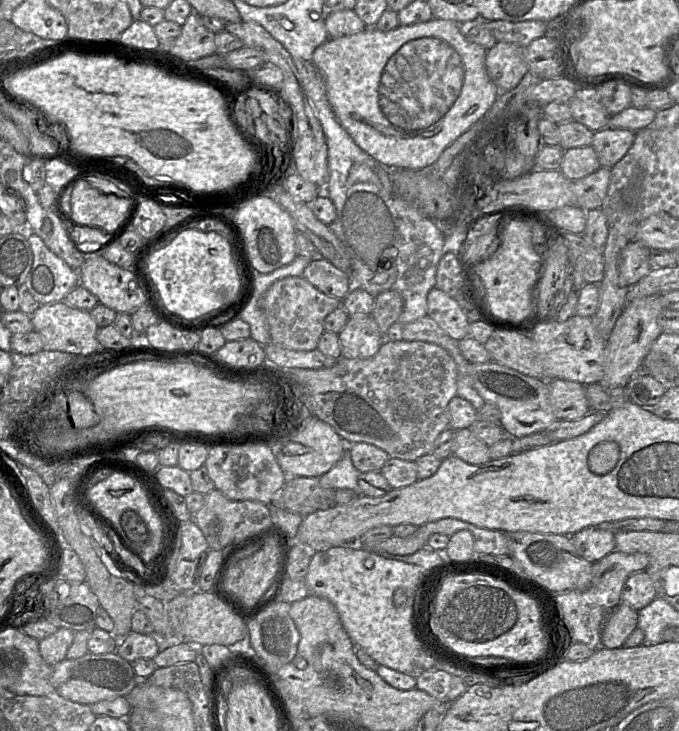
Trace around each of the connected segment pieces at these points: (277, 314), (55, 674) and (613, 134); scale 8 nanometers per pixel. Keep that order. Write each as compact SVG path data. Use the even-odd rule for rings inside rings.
M288 276L274 282L260 299L269 324L271 342L289 350L314 350L324 330L324 319L342 305L342 300L318 290L302 276Z
M116 652L107 654L86 653L77 659L67 659L52 666L50 682L57 692L67 700L91 705L101 700L127 696L139 682L133 665Z
M605 127L594 132L591 146L600 166L611 169L627 153L634 139L633 131Z

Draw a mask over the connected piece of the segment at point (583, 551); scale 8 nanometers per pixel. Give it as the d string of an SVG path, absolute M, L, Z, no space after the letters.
M585 528L570 536L577 554L594 563L616 549L615 534L598 528Z

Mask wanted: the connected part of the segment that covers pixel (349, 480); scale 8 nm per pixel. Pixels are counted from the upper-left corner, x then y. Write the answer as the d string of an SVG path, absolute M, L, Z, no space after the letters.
M346 443L346 449L340 460L328 472L319 477L319 483L324 488L351 489L356 494L360 494L357 484L360 472L354 467L351 461L349 444L354 443Z

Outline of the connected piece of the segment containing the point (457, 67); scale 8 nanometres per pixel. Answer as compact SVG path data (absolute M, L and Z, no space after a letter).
M433 18L427 22L398 26L390 31L380 31L375 27L366 27L362 31L336 39L328 39L313 53L313 62L323 75L328 101L345 131L354 142L378 163L388 169L426 169L440 157L442 152L476 122L482 122L489 109L500 94L497 85L490 79L485 65L487 50L467 41L460 32L459 23L452 20Z

